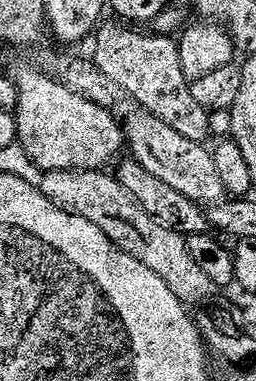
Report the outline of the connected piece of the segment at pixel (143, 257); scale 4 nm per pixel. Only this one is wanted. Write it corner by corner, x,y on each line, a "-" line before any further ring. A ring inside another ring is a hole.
48,170
43,173
40,189
45,198
56,204
56,208
72,216
80,216
88,220
88,224
96,224
96,228
100,228
100,232
104,232
104,236
108,236
108,240
112,240
114,246
118,246
128,256
140,260
140,264
152,268
152,272
156,272
156,276
160,276
160,280
164,280
164,284
168,284
168,288
176,292
176,300
183,302
187,308
202,306
220,294
220,287
212,280
208,280
204,268
200,268
200,264
192,260
192,252
188,252
186,238
164,228
155,218
148,216
148,212
144,212
144,208
118,183
113,173
101,170

